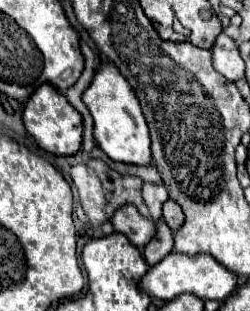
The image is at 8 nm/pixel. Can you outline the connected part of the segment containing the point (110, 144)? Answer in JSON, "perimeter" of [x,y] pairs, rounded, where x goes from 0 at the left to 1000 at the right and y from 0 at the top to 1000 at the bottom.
{"perimeter":[[[444,203],[404,209],[396,228],[372,248],[372,267],[332,305],[340,338],[356,344],[372,389],[380,389],[380,447],[388,466],[412,479],[412,492],[476,524],[516,531],[596,531],[604,524],[604,453],[596,453],[596,415],[572,383],[556,325],[540,318],[540,299],[524,280],[508,280],[508,254],[492,254]]]}

